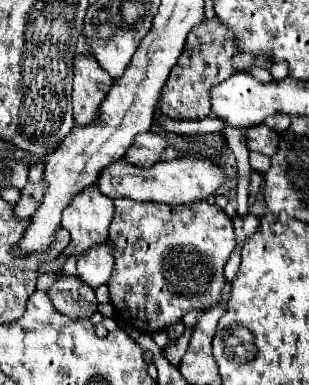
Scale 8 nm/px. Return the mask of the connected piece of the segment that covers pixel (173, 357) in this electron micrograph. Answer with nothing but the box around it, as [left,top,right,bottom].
[164,329,192,367]

